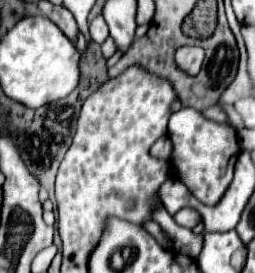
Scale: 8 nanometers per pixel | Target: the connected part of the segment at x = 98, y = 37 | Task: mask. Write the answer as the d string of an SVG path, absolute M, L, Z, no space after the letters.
M97 16L97 18L89 24L89 32L91 32L91 38L93 38L95 44L103 44L103 42L107 40L107 36L109 36L109 28L107 28L103 16Z

